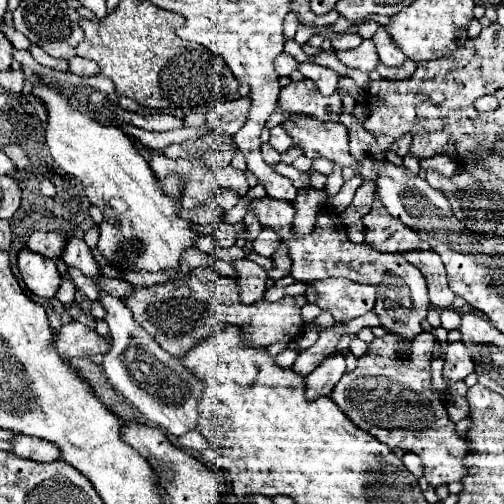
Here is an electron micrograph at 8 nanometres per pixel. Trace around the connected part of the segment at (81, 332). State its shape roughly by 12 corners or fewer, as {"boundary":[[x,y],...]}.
{"boundary":[[80,322],[64,324],[54,344],[60,358],[106,354],[110,340]]}

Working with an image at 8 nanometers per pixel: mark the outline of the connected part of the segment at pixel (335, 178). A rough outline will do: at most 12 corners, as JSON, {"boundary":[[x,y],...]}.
{"boundary":[[334,164],[332,176],[326,180],[328,196],[340,192],[344,184],[342,168]]}

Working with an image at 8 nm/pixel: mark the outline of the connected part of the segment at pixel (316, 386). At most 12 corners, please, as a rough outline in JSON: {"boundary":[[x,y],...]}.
{"boundary":[[346,354],[328,356],[306,376],[306,400],[328,396],[346,370]]}

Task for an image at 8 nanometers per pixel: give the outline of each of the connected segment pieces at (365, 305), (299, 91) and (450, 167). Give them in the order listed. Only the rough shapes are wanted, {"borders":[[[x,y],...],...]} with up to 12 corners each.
{"borders":[[[348,278],[308,284],[310,304],[348,322],[374,308],[376,288]],[[310,80],[282,88],[278,108],[322,122],[340,120],[338,92],[320,96]],[[448,155],[422,159],[420,167],[452,176],[458,162]]]}

